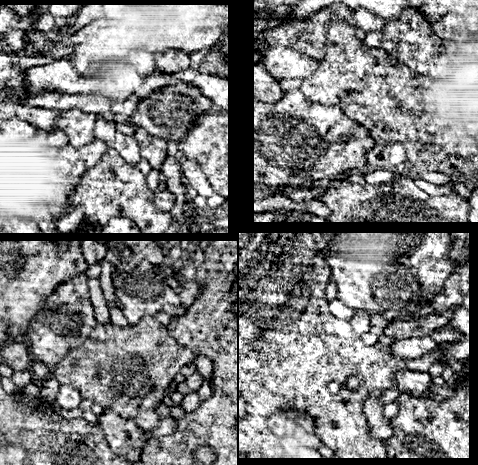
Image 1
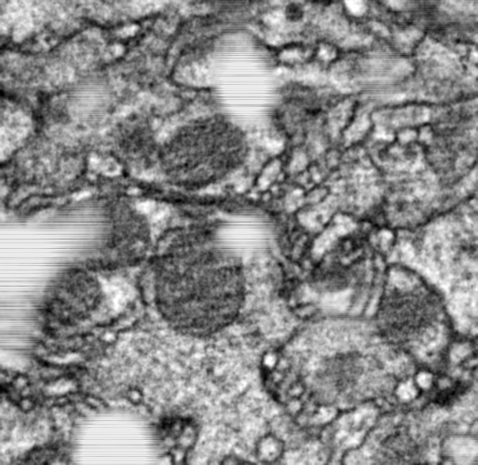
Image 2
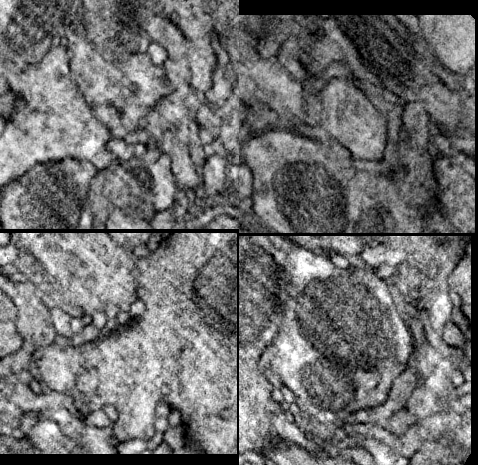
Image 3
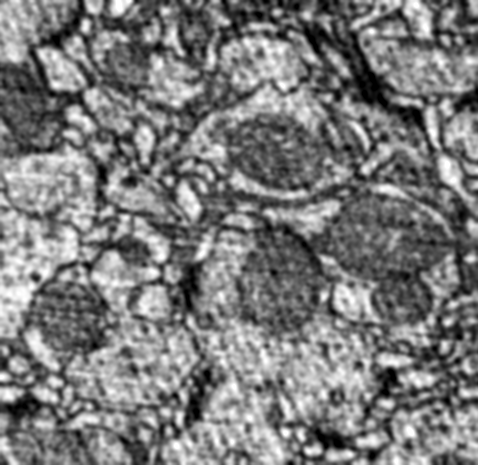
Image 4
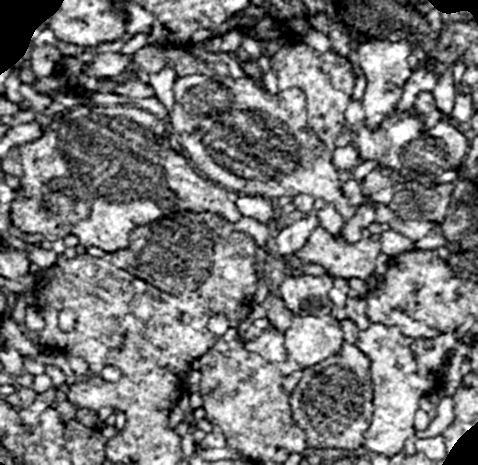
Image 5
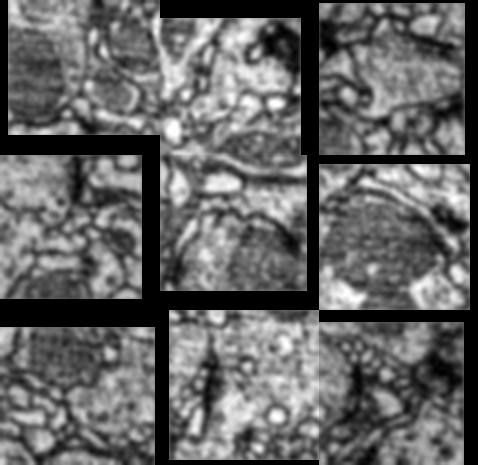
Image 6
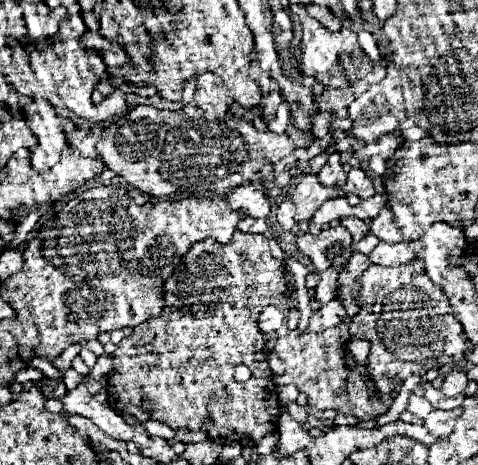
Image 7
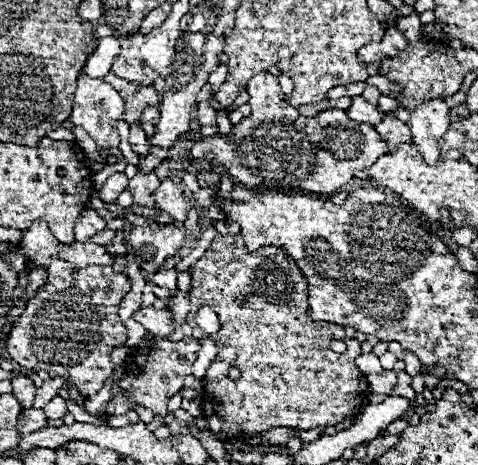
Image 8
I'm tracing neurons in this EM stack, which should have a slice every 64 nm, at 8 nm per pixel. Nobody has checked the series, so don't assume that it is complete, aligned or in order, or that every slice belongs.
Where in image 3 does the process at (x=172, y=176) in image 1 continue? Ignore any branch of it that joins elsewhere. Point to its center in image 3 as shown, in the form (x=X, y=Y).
(x=231, y=127)

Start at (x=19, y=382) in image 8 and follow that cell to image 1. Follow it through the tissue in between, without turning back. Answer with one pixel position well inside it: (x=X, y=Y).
(x=15, y=355)

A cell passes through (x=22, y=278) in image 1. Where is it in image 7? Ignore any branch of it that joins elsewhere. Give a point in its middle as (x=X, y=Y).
(x=442, y=247)

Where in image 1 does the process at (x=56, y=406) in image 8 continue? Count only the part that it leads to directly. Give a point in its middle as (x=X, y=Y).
(x=68, y=398)

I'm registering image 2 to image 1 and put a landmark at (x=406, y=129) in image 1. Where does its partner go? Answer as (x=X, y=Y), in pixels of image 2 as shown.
(x=85, y=140)

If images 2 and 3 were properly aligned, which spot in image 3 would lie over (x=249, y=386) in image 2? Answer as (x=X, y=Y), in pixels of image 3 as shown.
(x=139, y=340)

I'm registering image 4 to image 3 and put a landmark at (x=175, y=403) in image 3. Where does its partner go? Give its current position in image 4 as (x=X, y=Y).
(x=293, y=417)

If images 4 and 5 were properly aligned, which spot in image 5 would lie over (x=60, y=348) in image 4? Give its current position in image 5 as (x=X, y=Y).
(x=323, y=428)

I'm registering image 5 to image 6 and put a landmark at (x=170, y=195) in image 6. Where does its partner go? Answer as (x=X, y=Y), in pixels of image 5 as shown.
(x=295, y=249)

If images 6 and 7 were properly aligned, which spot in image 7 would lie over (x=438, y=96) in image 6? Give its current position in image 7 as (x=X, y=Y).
(x=25, y=93)

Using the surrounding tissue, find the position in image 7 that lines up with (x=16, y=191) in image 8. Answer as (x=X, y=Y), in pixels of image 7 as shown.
(x=461, y=191)

